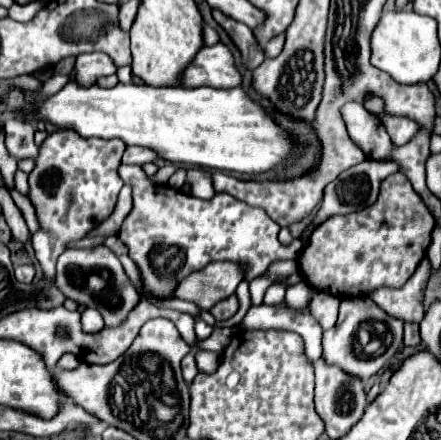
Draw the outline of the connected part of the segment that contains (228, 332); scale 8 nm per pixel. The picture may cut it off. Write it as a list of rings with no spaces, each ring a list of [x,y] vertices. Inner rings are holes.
[[[236,327],[214,329],[212,337],[208,337],[206,341],[198,341],[198,347],[200,347],[200,351],[202,351],[202,349],[212,349],[212,351],[222,353],[222,351],[224,351],[224,347],[228,345],[232,335],[234,335],[236,331],[238,331]]]

